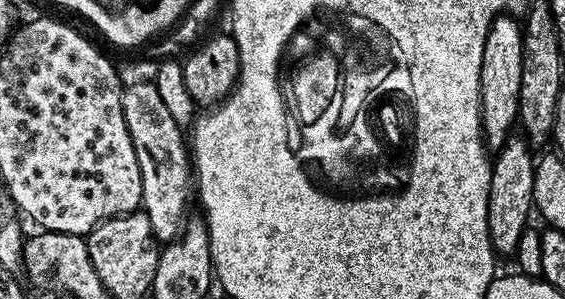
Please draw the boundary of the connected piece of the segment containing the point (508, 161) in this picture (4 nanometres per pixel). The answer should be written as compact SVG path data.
M513 134L506 139L504 146L496 149L491 160L491 182L487 198L487 230L491 238L494 253L512 257L519 246L519 238L523 238L525 229L530 227L529 211L534 211L533 187L535 186L535 156L524 136Z

